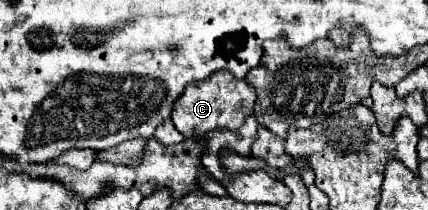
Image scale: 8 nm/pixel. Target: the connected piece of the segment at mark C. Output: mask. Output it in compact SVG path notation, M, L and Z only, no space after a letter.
M222 71L222 73L210 75L206 81L188 85L182 97L174 103L172 121L184 137L204 137L206 133L216 129L238 131L244 125L246 117L252 115L254 103L256 103L254 87L246 85L244 81L234 81L230 73Z

